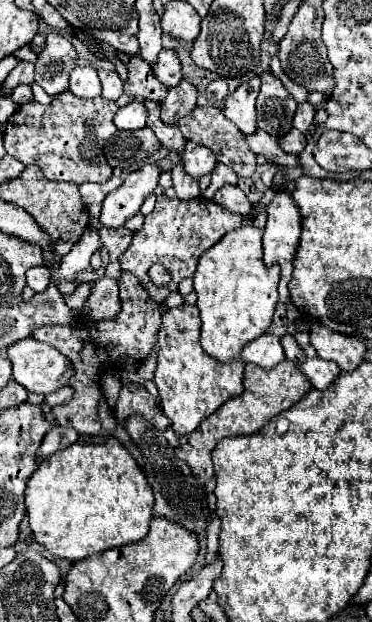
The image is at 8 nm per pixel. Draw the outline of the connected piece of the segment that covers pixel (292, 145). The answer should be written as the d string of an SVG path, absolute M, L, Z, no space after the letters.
M292 129L288 135L280 137L280 147L286 151L286 153L302 153L302 149L306 147L306 137L304 133L300 133L298 129Z

